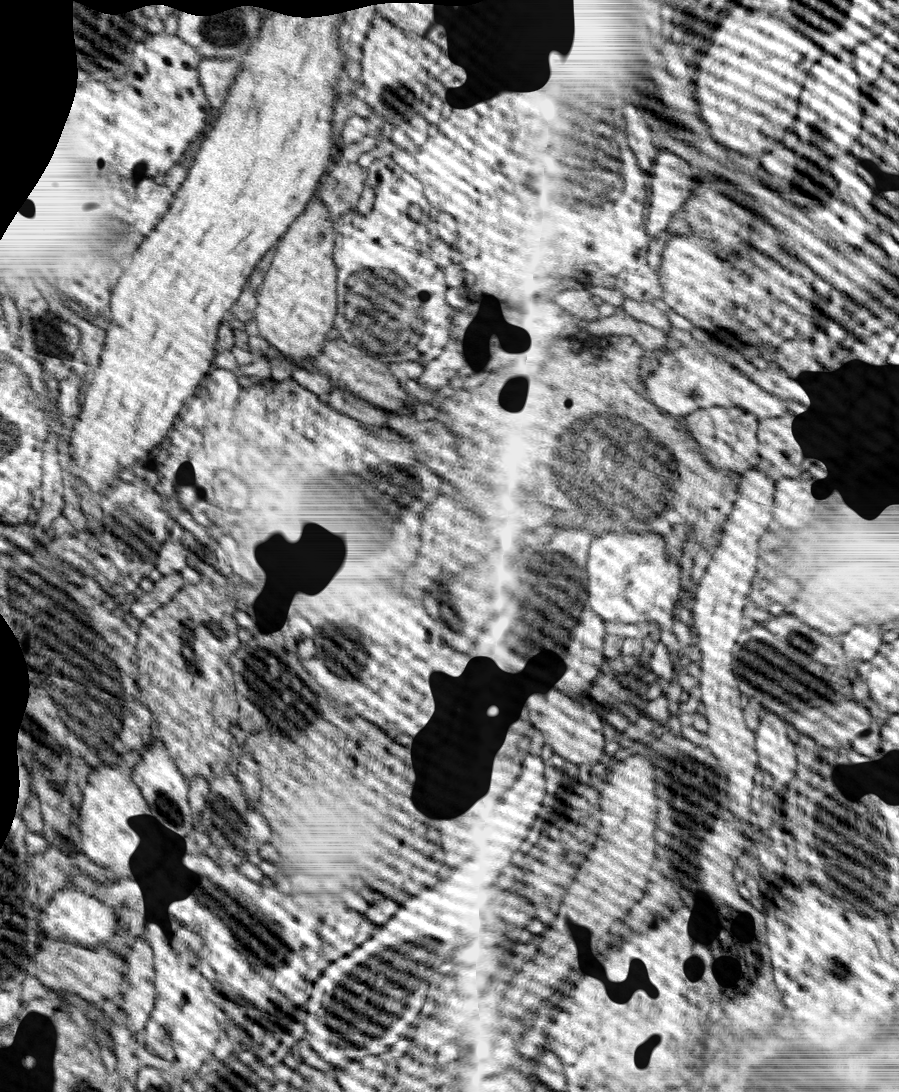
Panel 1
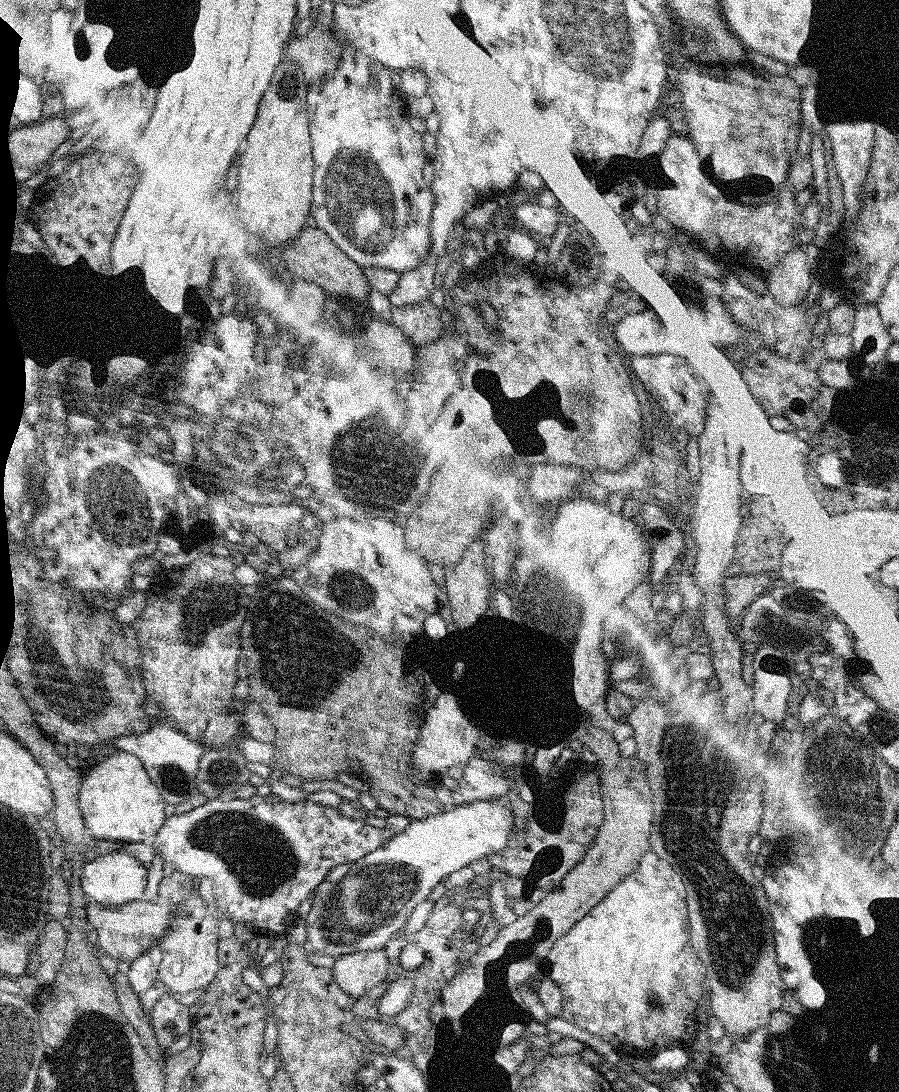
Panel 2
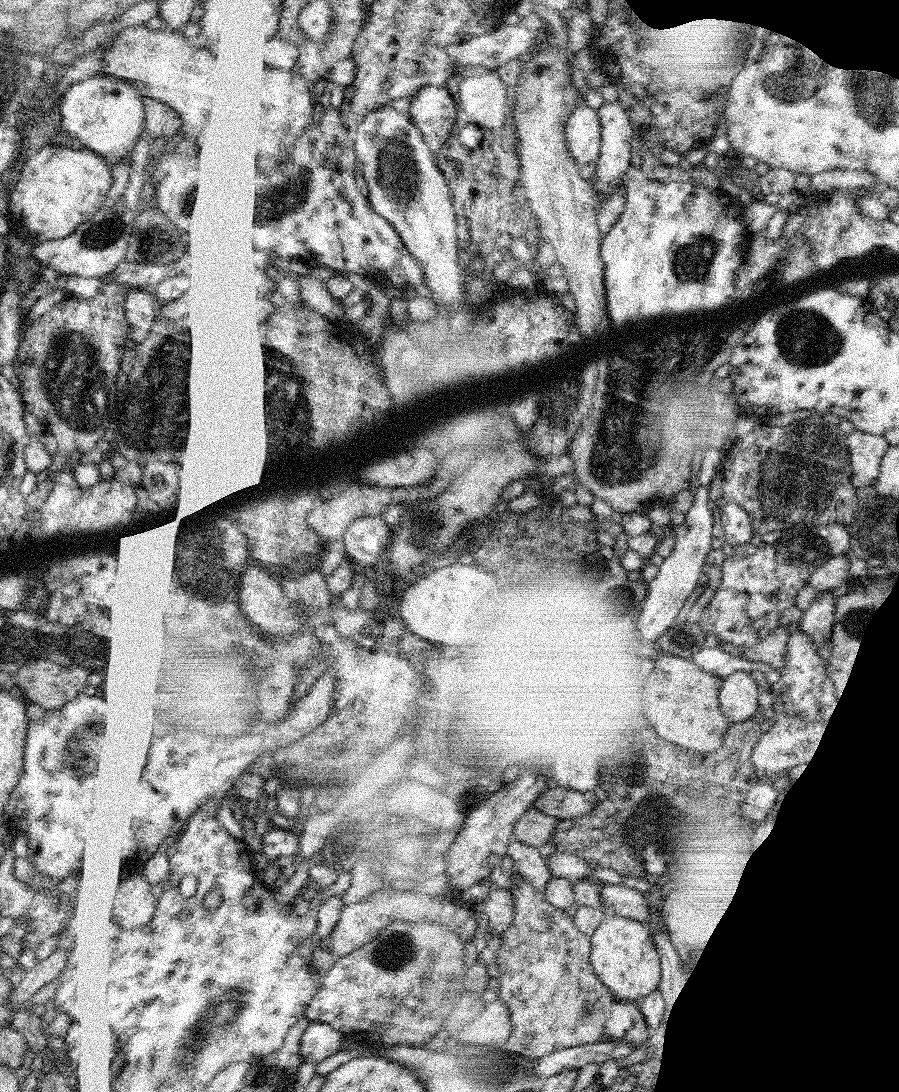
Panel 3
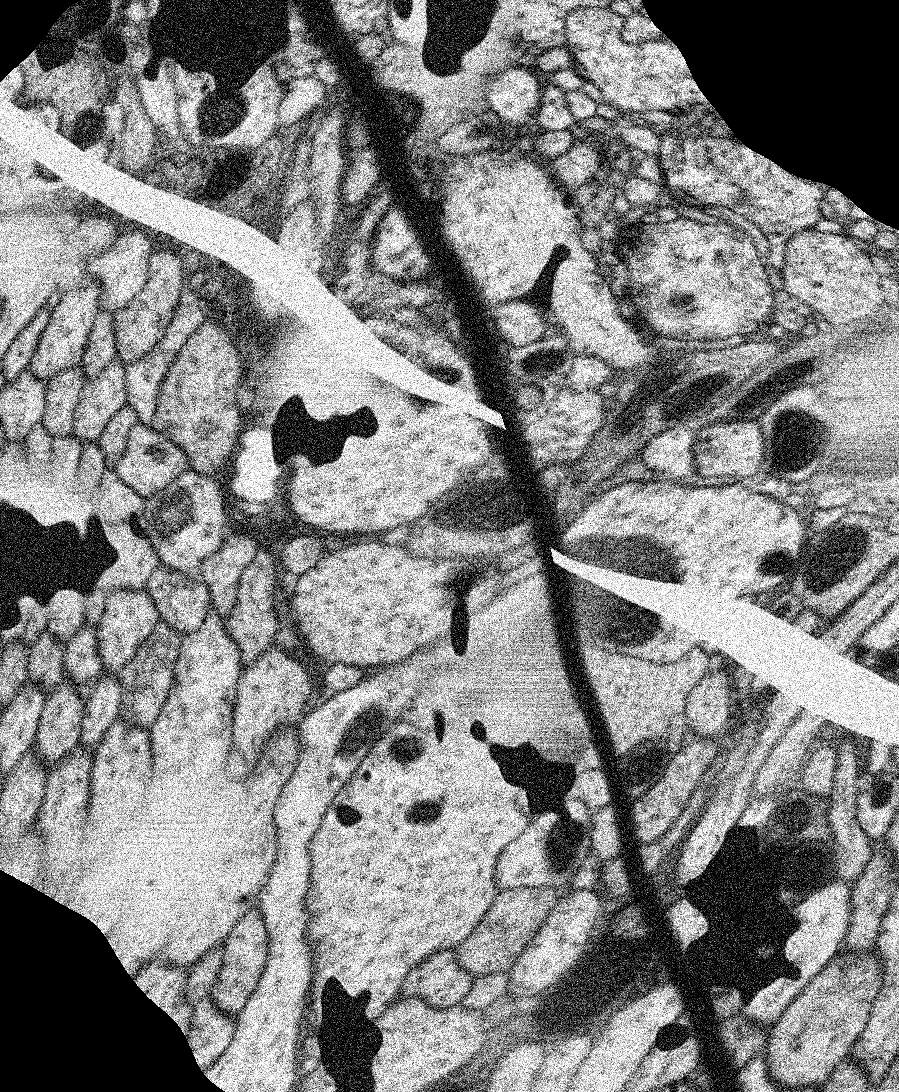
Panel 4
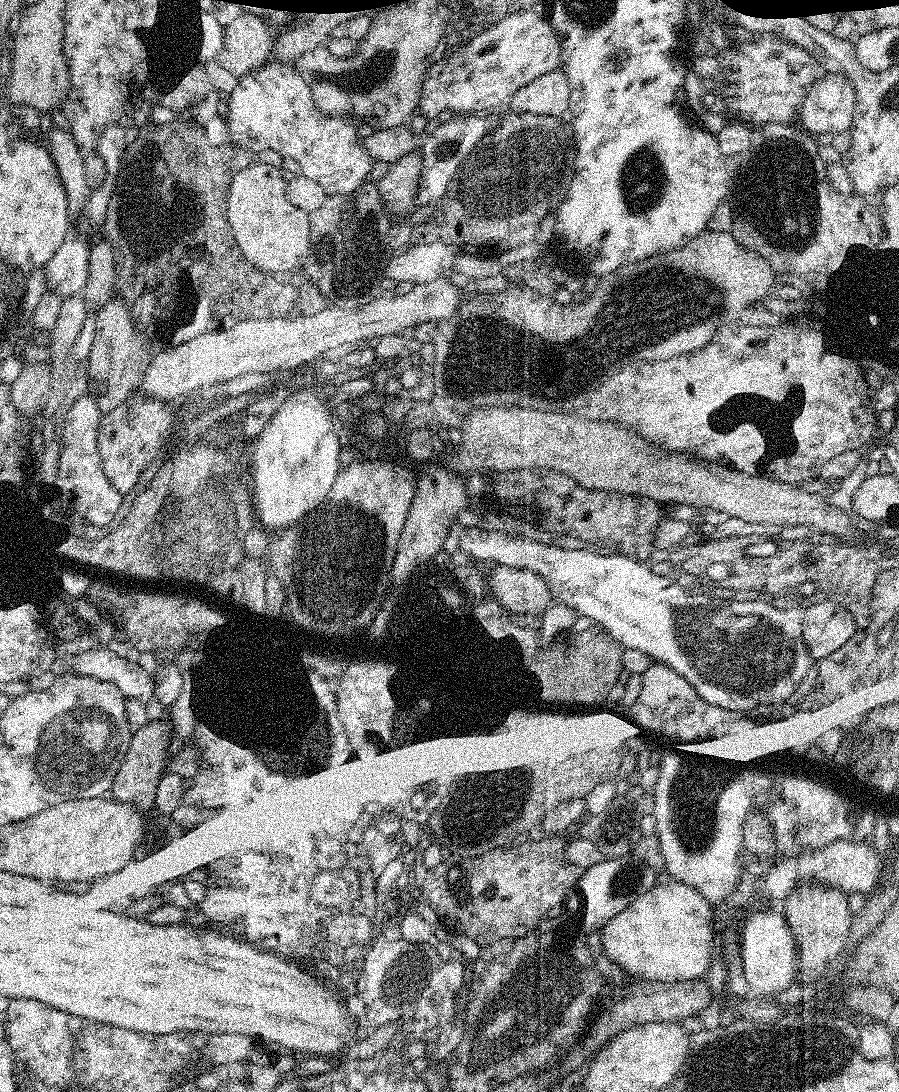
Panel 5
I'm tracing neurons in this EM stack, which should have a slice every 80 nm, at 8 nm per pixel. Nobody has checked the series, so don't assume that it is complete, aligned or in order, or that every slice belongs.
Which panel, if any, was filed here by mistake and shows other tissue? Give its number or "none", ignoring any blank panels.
4

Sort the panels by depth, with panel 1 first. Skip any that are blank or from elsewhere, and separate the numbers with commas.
1, 5, 2, 3

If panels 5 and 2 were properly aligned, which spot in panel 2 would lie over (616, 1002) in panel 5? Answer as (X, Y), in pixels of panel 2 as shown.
(62, 761)

